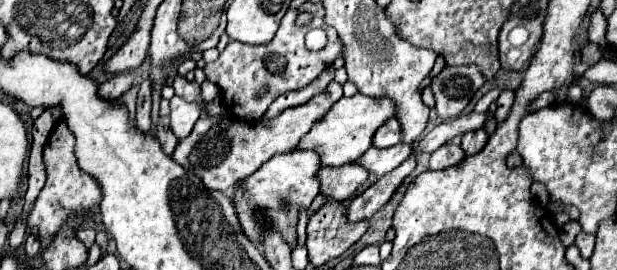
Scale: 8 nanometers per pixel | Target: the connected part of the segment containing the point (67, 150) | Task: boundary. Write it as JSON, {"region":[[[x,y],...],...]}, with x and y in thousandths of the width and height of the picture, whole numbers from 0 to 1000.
{"region":[[[102,452],[89,459],[89,474],[70,548],[70,600],[73,600],[73,630],[76,630],[76,674],[57,741],[57,763],[44,807],[44,837],[60,844],[60,859],[66,874],[86,874],[115,793],[144,785],[144,778],[160,770],[167,711],[164,711],[164,681],[154,674],[154,659],[147,644],[141,644],[128,622],[125,578],[122,578],[122,504]]]}

